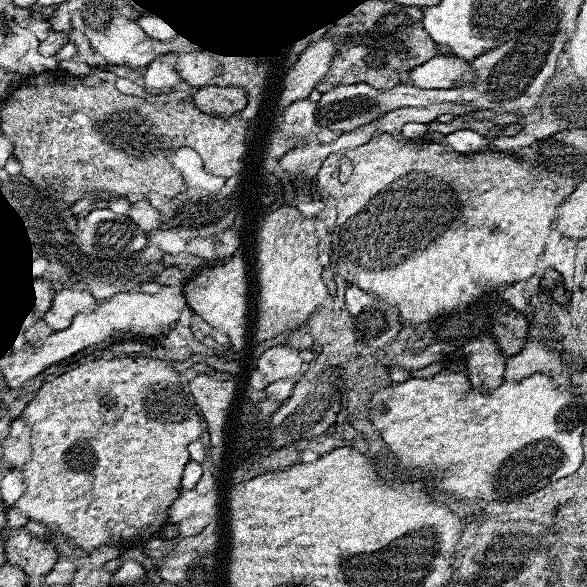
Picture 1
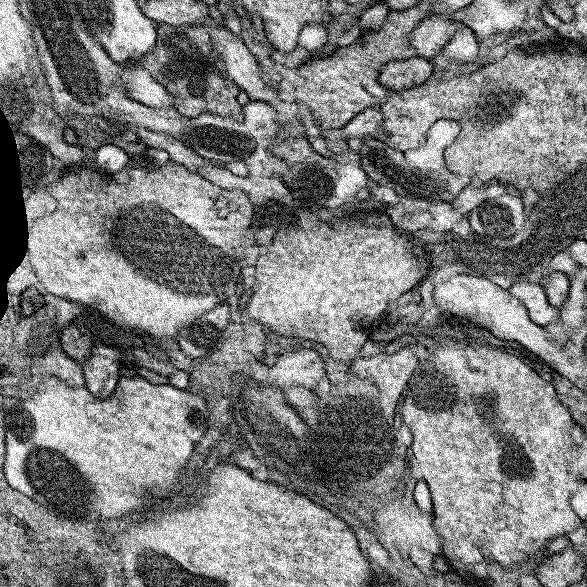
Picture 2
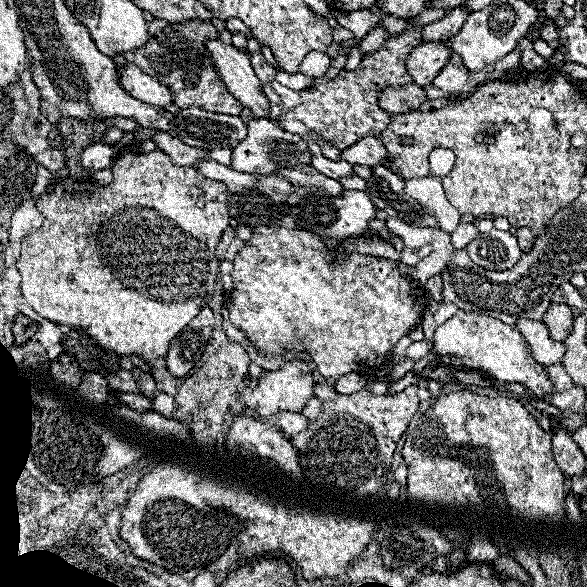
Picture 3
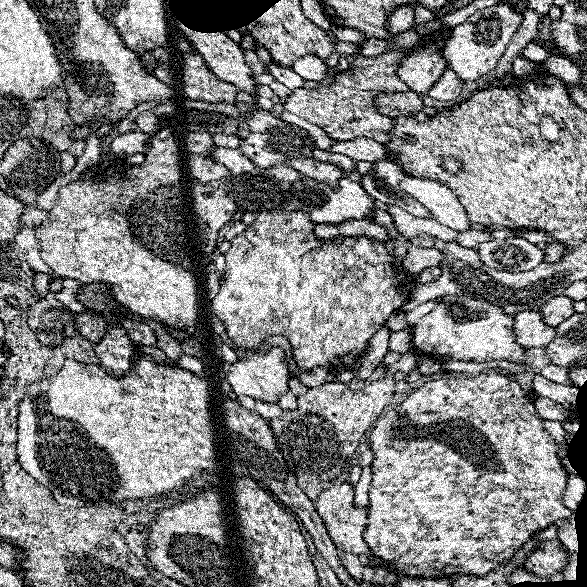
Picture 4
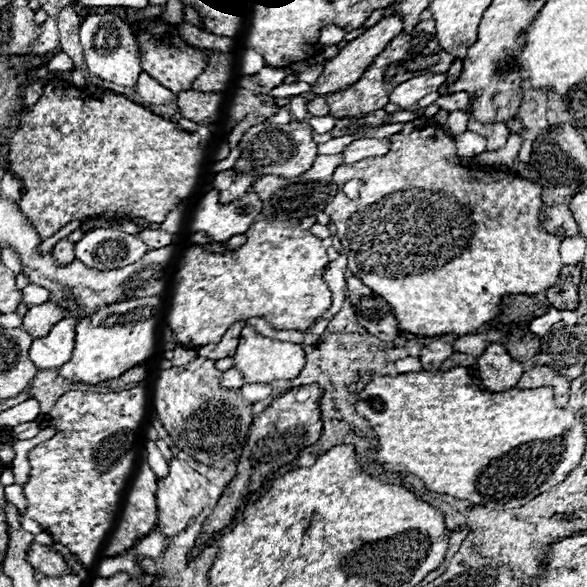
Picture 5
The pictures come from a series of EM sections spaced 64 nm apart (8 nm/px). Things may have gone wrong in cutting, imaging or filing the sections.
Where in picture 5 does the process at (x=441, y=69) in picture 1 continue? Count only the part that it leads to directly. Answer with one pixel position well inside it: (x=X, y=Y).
(x=405, y=94)

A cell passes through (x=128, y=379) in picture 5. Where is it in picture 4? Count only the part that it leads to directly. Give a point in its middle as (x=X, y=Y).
(x=426, y=365)

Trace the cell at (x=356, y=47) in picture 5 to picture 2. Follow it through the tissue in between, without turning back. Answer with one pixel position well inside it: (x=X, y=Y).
(x=242, y=67)

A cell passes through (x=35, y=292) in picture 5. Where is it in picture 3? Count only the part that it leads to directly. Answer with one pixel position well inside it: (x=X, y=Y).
(x=572, y=298)

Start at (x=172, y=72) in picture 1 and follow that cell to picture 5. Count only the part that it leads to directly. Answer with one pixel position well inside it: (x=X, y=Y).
(x=148, y=88)

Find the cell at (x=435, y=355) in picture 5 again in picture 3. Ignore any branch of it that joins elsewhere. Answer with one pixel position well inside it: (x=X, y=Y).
(x=149, y=387)

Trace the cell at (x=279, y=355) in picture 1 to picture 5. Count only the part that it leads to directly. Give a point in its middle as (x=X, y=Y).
(x=261, y=359)

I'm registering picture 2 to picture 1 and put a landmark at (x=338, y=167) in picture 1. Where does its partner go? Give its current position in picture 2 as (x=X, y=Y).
(x=230, y=201)

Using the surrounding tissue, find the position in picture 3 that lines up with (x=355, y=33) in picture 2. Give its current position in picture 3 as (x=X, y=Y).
(x=355, y=59)

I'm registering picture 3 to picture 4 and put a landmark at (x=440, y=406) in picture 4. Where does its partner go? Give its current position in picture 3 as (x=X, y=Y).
(x=465, y=428)

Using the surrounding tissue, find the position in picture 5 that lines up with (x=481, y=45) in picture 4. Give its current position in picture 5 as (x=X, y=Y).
(x=113, y=47)

